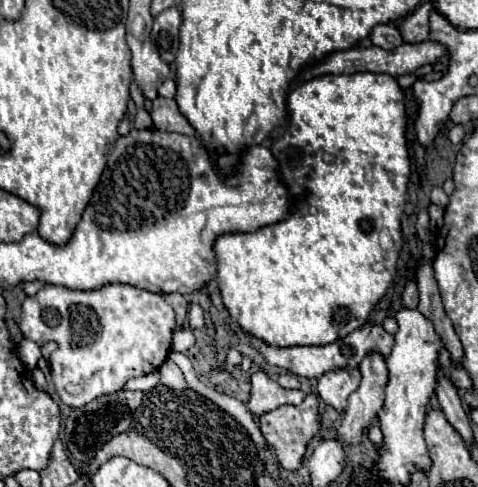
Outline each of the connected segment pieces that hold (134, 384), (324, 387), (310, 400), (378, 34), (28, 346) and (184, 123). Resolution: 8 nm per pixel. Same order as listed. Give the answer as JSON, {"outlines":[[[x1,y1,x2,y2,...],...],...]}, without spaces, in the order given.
{"outlines":[[[159,371,143,375,143,377,137,377,137,379,129,379,123,389,129,389,129,391,149,391,157,383,159,383]],[[339,369,339,371,329,371,319,379,319,397,331,405,335,411,343,413,347,407,347,397,357,391,361,381,359,369]],[[307,395,307,399,297,405,281,405,261,417,261,431,267,443,275,449,275,455,283,469,297,471,303,465,303,457,307,455,307,447,319,435,319,399,315,395]],[[377,25,377,27,373,27,371,41,373,41,373,45,377,45,381,49,395,49,403,43,403,37,395,25]],[[23,339,18,346,17,354,22,363,28,369,33,369,37,366,39,359,42,357,40,347,29,339]],[[165,97,153,99,151,119,159,131,177,131,183,135,195,135,189,121,177,109,175,99,165,99]]]}

